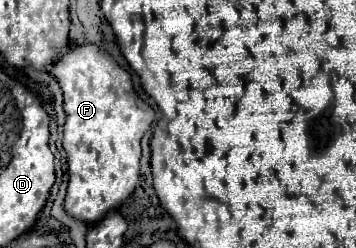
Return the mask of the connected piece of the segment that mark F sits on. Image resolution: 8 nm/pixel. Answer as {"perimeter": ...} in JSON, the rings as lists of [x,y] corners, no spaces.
{"perimeter":[[[82,43],[72,45],[52,67],[50,71],[64,93],[64,111],[66,111],[66,125],[64,125],[64,151],[68,155],[68,193],[64,201],[64,209],[86,223],[98,223],[108,209],[116,209],[136,187],[138,183],[138,169],[140,169],[140,141],[150,123],[154,121],[154,109],[144,103],[132,89],[130,73],[120,67],[110,53],[100,49],[96,43]]]}

